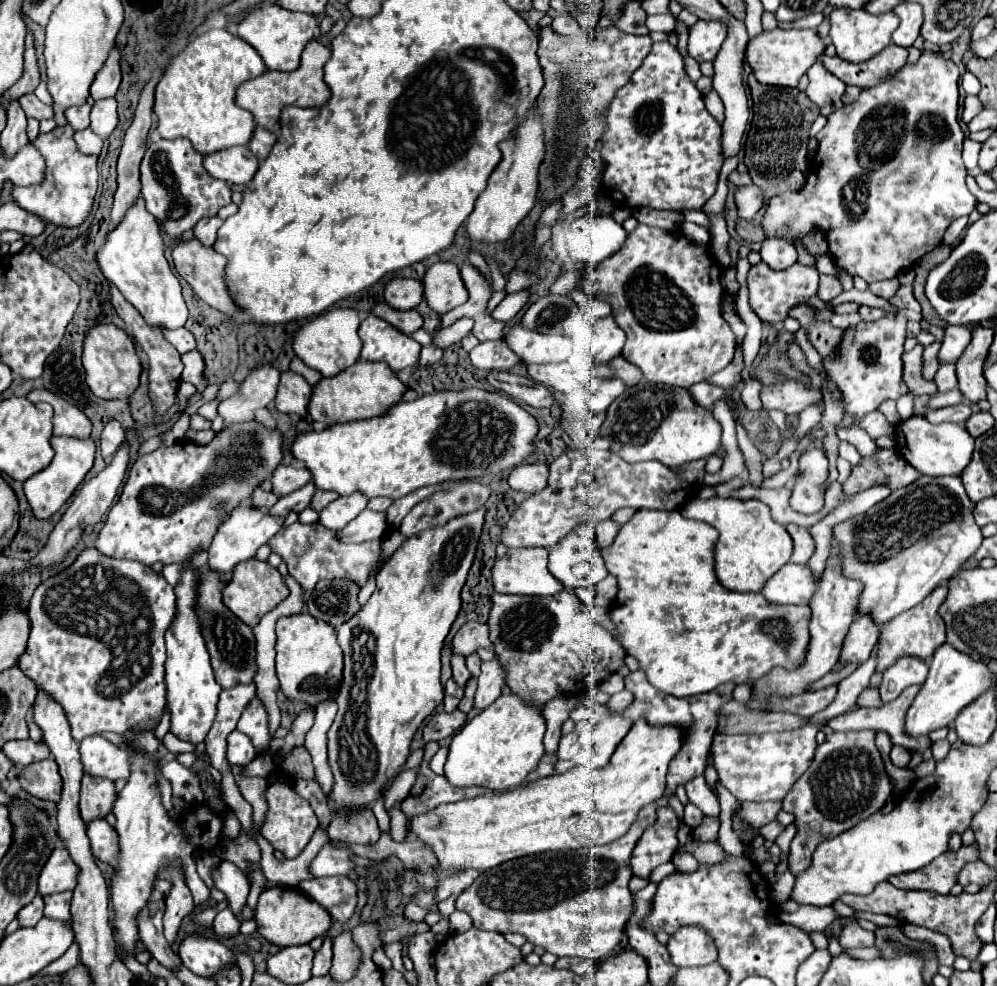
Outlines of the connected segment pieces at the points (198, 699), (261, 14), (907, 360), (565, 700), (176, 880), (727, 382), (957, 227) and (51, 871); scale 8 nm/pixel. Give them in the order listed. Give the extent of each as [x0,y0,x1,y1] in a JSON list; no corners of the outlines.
[[166,571,222,745],[238,3,318,71],[902,343,938,395],[544,695,580,755],[160,863,194,945],[708,345,744,389],[944,217,968,245],[38,847,78,895]]

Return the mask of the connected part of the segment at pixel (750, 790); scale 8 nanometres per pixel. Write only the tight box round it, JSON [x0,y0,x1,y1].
[711,727,818,801]

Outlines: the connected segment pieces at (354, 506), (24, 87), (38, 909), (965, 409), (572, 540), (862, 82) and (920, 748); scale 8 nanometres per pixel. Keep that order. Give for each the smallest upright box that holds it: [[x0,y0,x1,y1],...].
[[320,491,368,531],[2,33,40,107],[18,895,44,927],[926,403,974,425],[548,523,608,589],[822,43,908,89],[830,687,932,753]]

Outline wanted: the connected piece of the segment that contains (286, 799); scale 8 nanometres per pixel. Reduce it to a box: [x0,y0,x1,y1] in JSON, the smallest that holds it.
[262,779,318,859]

